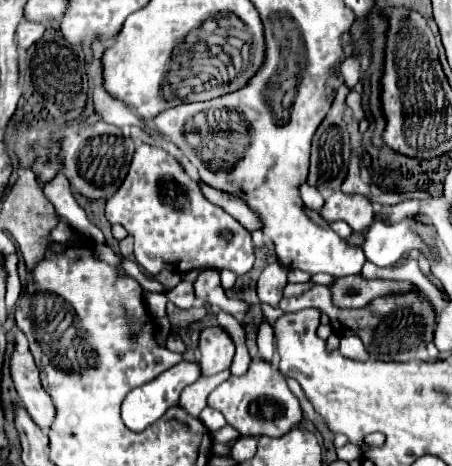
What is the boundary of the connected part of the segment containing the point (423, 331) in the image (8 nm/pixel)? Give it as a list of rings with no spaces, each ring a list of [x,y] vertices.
[[[314,284],[308,292],[300,296],[290,296],[280,300],[280,308],[284,312],[294,312],[302,308],[318,308],[320,312],[326,312],[330,316],[330,326],[336,336],[348,336],[358,334],[370,354],[370,358],[376,360],[396,360],[396,362],[408,362],[416,358],[416,352],[424,352],[428,342],[434,338],[434,326],[436,326],[436,312],[430,304],[430,300],[416,288],[416,292],[400,294],[400,296],[380,296],[380,300],[372,300],[372,304],[366,304],[364,308],[348,310],[348,308],[336,308],[332,304],[332,292],[328,286]]]

